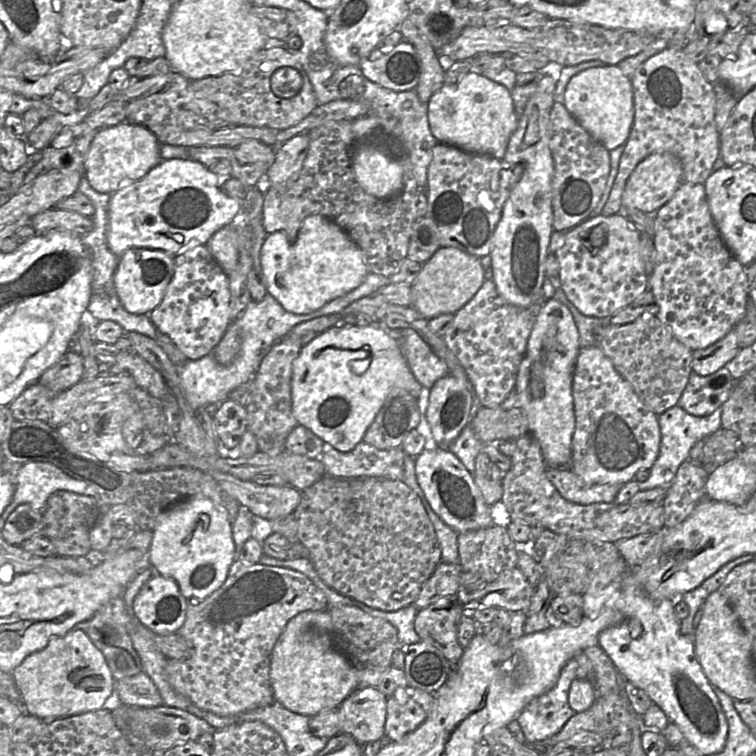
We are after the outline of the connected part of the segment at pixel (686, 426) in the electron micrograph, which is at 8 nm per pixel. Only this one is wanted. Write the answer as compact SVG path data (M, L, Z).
M675 405L658 416L658 423L661 432L661 443L659 455L650 468L650 476L644 482L631 480L622 485L618 491L614 503L628 503L632 497L641 491L650 490L657 487L667 489L674 480L680 465L687 460L690 460L690 450L700 440L704 440L707 436L722 428L722 407L717 408L709 416L694 416L687 413L681 407Z

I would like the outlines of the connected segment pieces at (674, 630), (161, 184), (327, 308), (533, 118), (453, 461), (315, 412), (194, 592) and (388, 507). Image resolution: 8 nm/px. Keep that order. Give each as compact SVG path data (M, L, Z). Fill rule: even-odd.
M598 572L582 596L584 617L596 619L604 606L615 607L624 616L623 622L599 634L599 646L618 672L644 690L702 754L721 752L728 734L727 720L697 659L692 637L681 630L675 614L676 600L654 601L629 573L613 580L608 572Z
M190 159L162 160L143 178L131 184L123 185L121 188L111 194L108 210L107 244L111 252L117 257L120 257L126 250L130 248L148 248L153 250L162 250L171 256L175 256L177 253L188 248L192 248L196 245L205 245L215 232L224 226L231 224L240 212L240 202L242 201L228 197L221 190L221 188L217 186L217 177L215 174L210 172L209 168L205 167L201 163L192 161Z
M369 272L358 287L342 296L330 300L321 308L307 314L294 314L286 311L282 305L268 293L262 301L255 302L250 300L241 316L236 320L240 328L242 342L237 357L230 365L222 366L218 364L212 353L210 353L198 360L187 360L184 364L177 366L177 372L184 386L185 396L192 409L196 410L199 407L205 407L211 403L220 404L225 399L228 399L231 391L250 378L254 378L260 362L269 348L278 340L287 336L295 325L316 317L340 312L353 301L373 294L380 287L389 283L389 277Z
M549 75L542 76L535 93L527 101L524 111L518 117L518 125L509 139L503 159L506 164L522 163L524 171L520 180L512 188L506 200L501 218L494 230L490 256L492 259L493 281L500 295L510 304L527 308L542 299L543 283L546 279L545 262L549 254L549 244L553 229L552 178L554 163L550 151L550 112L557 98L554 90L556 81Z
M427 446L415 457L415 472L434 512L458 533L485 528L496 523L496 509L485 502L474 476L448 448Z
M376 323L366 326L332 326L302 346L293 361L292 413L299 425L310 429L333 448L347 452L362 441L366 430L393 388L403 388L414 398L417 398L422 390L422 384L410 370L398 341L387 331L377 327Z
M204 496L186 498L163 510L157 516L152 531L150 564L156 567L161 575L174 579L187 600L191 598L203 600L223 584L235 560L235 545L232 538L232 523L219 505L215 505Z
M324 474L313 485L300 491L300 501L293 512L294 518L297 521L298 537L308 551L307 558L312 561L318 575L326 584L345 596L358 600L369 607L383 611L397 611L415 602L422 586L442 559L438 538L425 507L419 496L405 482L376 476L338 478Z

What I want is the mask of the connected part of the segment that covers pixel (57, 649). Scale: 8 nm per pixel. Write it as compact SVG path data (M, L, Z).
M74 627L65 635L53 638L47 646L27 656L12 671L13 679L21 694L21 705L25 713L45 722L69 717L104 707L114 694L114 678L102 652L91 642L84 630Z

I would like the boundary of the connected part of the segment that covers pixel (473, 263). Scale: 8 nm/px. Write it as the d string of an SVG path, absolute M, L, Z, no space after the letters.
M440 246L433 256L423 263L411 285L411 306L426 319L457 312L475 295L485 280L480 258L453 246Z

